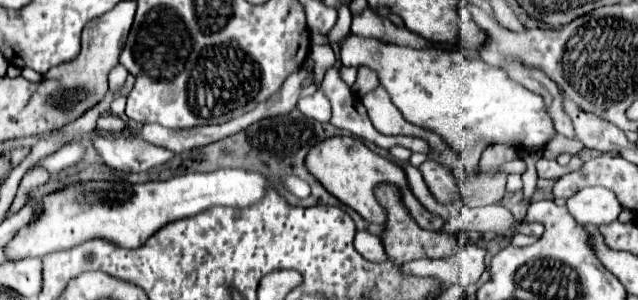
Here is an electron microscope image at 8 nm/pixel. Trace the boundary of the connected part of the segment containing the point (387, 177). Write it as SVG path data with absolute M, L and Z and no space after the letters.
M340 135L340 137L330 137L324 139L320 145L316 145L314 149L310 149L308 157L306 157L306 167L308 171L334 195L338 197L342 203L346 203L348 207L352 207L354 211L358 211L366 221L370 223L378 223L382 225L386 219L386 209L380 205L380 201L374 195L374 189L382 183L390 183L394 187L400 189L402 195L402 203L408 209L408 213L412 215L412 219L422 227L422 229L430 229L430 231L440 231L444 227L442 217L434 217L434 213L430 213L416 197L414 193L410 193L408 183L406 183L406 175L402 171L402 167L398 167L396 163L376 155L374 151L370 151L366 145L362 145L360 139L348 137L348 135Z

